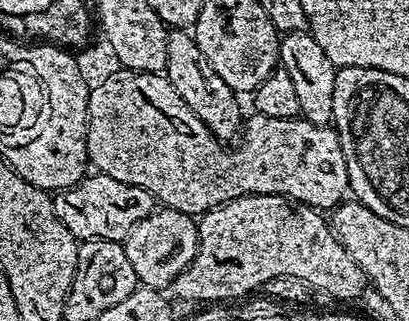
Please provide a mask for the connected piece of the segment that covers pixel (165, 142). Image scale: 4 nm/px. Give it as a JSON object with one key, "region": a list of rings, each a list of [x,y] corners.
{"region":[[[118,72],[109,78],[105,78],[100,85],[90,90],[90,99],[86,109],[86,156],[89,165],[97,173],[108,176],[117,182],[123,182],[125,186],[135,186],[148,192],[163,207],[178,210],[180,213],[191,216],[201,216],[208,210],[214,210],[218,206],[225,205],[226,202],[233,202],[236,198],[245,198],[251,195],[273,195],[276,198],[284,198],[295,204],[309,206],[311,210],[319,212],[330,212],[335,209],[347,197],[350,181],[348,180],[348,164],[344,160],[344,152],[340,148],[338,133],[333,128],[323,128],[314,126],[299,116],[292,119],[270,119],[264,115],[255,113],[254,119],[245,123],[240,134],[240,141],[233,148],[227,148],[223,143],[215,138],[214,133],[208,129],[203,122],[197,118],[180,100],[176,88],[162,74],[135,74],[133,72]]]}

